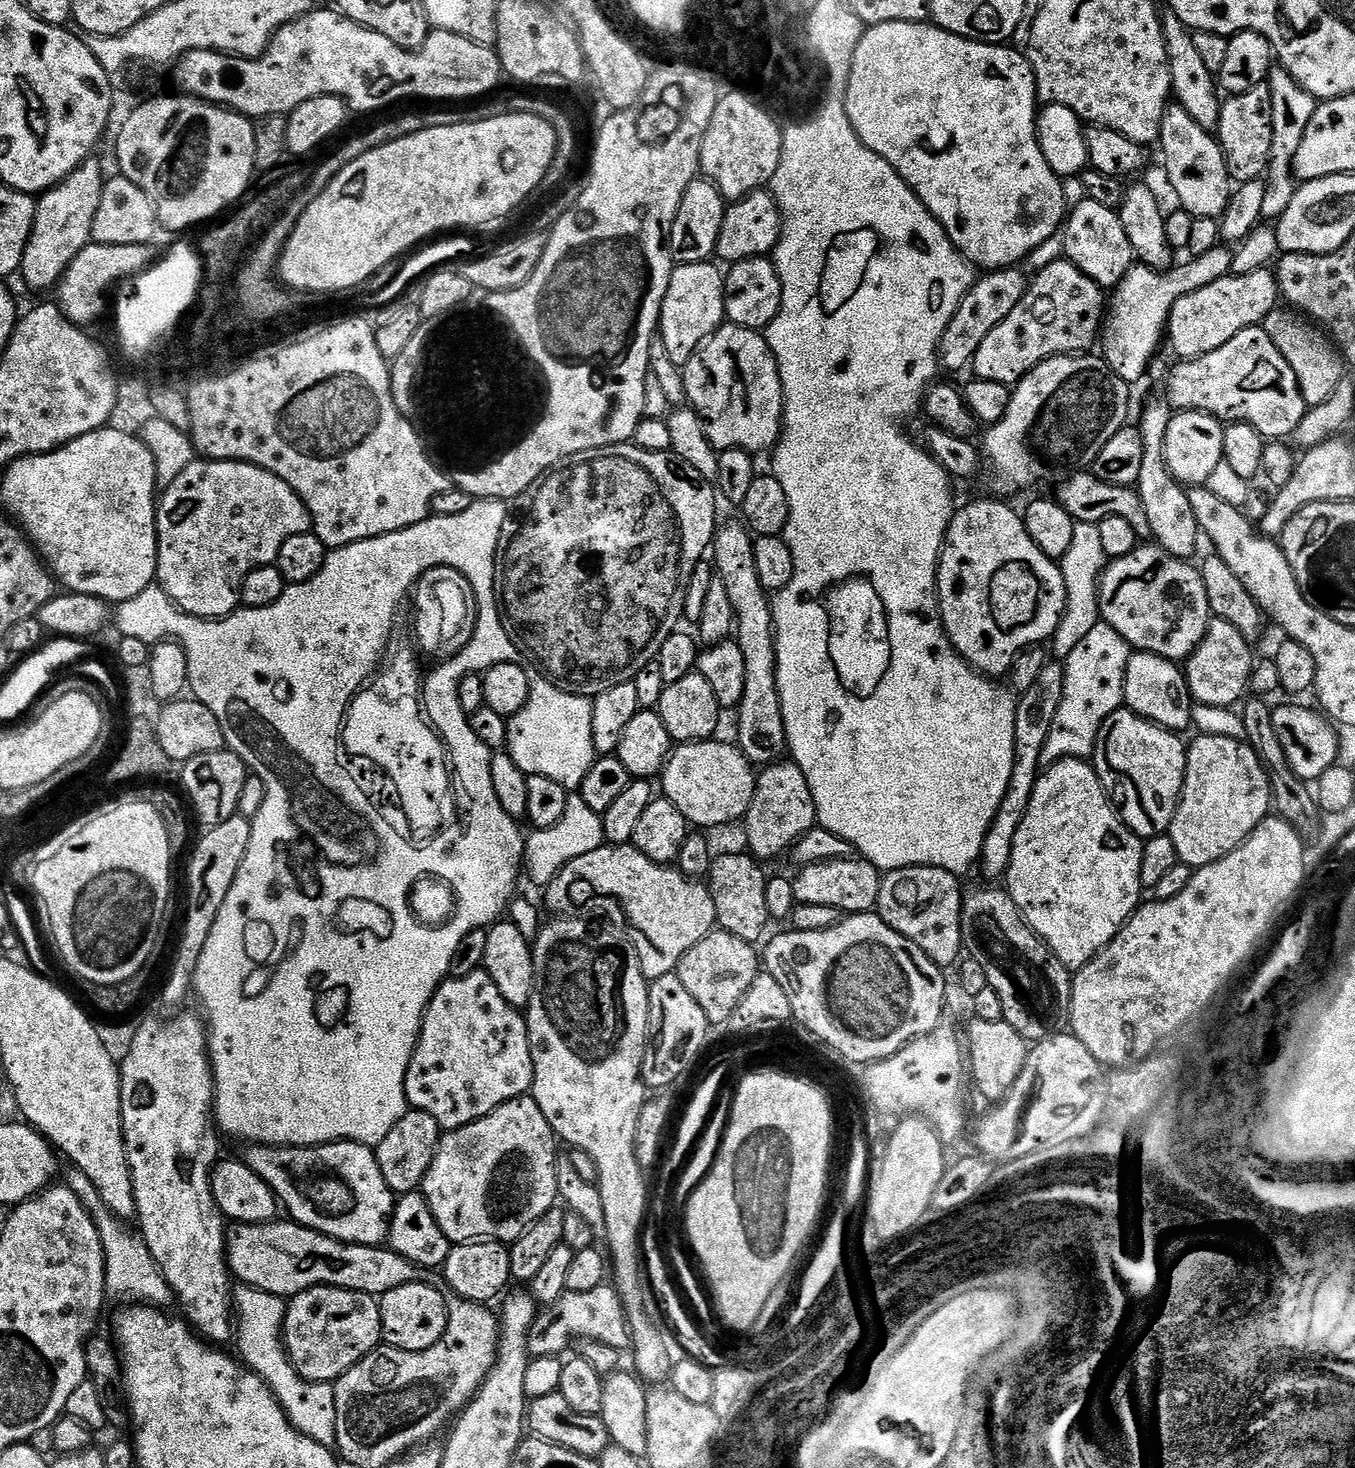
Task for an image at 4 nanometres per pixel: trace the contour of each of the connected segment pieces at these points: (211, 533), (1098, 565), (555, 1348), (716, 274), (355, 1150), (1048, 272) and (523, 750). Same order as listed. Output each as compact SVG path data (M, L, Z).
M197 459L174 478L171 486L163 489L156 505L156 580L179 611L206 620L222 620L241 607L240 587L249 570L262 564L275 564L282 542L311 528L312 516L308 508L282 478L257 464Z
M1076 522L1073 526L1074 542L1070 542L1070 550L1066 550L1064 559L1059 561L1062 578L1068 587L1068 601L1064 607L1064 617L1056 627L1056 634L1050 641L1050 647L1060 658L1065 658L1086 634L1093 630L1100 620L1100 602L1098 599L1098 577L1104 571L1106 557L1102 550L1102 540L1098 538L1095 524Z
M601 1286L589 1292L565 1290L556 1301L541 1307L531 1326L531 1355L554 1356L563 1353L563 1348L579 1336L585 1336L588 1340L597 1340L608 1348L627 1349L630 1344L630 1324L622 1311L622 1301L617 1289L608 1287Z
M715 263L682 264L673 267L672 277L662 302L660 322L658 325L658 338L665 343L666 353L673 363L682 366L700 349L700 345L712 337L725 323L724 314L724 276L715 268Z
M334 1140L331 1144L315 1146L281 1146L279 1144L247 1145L242 1159L250 1170L254 1170L272 1188L277 1201L288 1207L287 1215L296 1223L325 1232L330 1238L344 1244L371 1244L380 1246L388 1238L388 1222L392 1219L394 1193L392 1187L382 1178L382 1170L376 1161L375 1151L357 1140Z
M1059 258L1031 277L1018 306L986 334L986 340L972 358L971 371L976 371L977 380L1014 386L1027 372L1050 358L1087 353L1101 335L1105 316L1105 289L1068 260Z
M539 675L532 676L530 694L522 707L507 721L506 751L528 776L554 778L554 782L558 782L566 789L579 789L582 778L586 776L586 770L598 758L592 737L592 700L589 697L579 696L579 694L584 695L579 691L569 690L553 682L547 675Z

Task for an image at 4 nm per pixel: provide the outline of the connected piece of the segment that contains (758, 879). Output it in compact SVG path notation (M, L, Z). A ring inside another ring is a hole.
M741 852L717 855L706 873L706 883L714 898L717 925L738 938L756 942L756 939L767 930L768 924L770 925L770 917L766 910L768 876L751 855Z

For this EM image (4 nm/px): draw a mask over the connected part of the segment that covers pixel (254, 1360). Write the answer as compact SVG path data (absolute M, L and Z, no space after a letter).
M240 1286L234 1292L234 1312L238 1317L238 1340L240 1336L240 1352L238 1356L253 1372L256 1372L268 1384L268 1388L276 1395L276 1400L288 1416L288 1421L302 1434L314 1438L327 1448L336 1448L336 1407L334 1406L334 1387L323 1380L307 1380L298 1374L298 1370L288 1358L288 1351L284 1349L284 1314L286 1311L285 1297L275 1296L257 1288Z

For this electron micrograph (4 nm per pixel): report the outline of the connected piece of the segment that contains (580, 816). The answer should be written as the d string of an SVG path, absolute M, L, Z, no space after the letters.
M578 792L569 793L558 822L552 827L535 829L530 834L525 839L524 871L531 877L531 882L541 888L547 887L565 864L582 854L603 847L605 843L603 817L591 810Z

